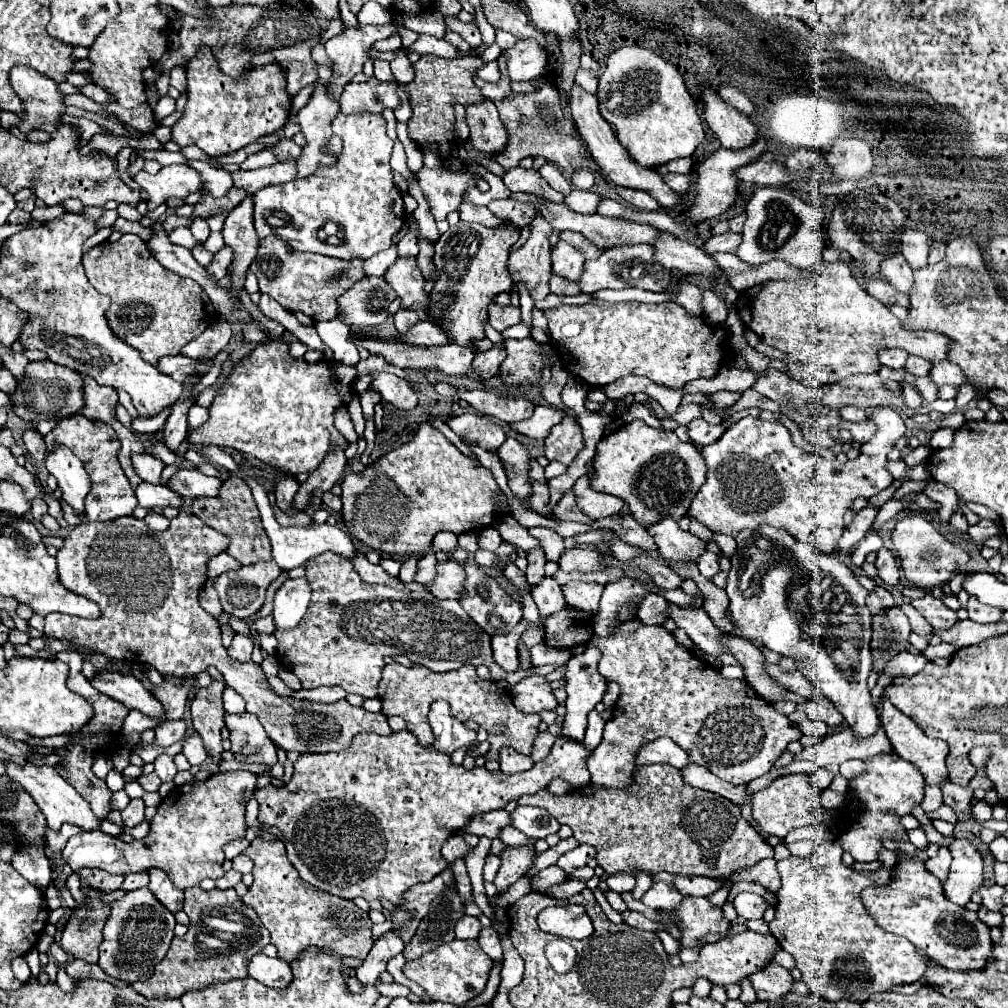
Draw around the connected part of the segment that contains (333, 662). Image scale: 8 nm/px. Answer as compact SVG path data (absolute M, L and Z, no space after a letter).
M325 551L323 555L313 557L307 565L305 577L313 589L313 597L305 617L292 630L273 632L278 640L277 661L301 679L303 689L339 685L347 693L357 693L365 699L377 697L377 685L381 681L381 659L385 655L407 655L413 663L421 663L437 673L453 671L467 663L473 667L485 665L493 681L506 680L512 686L533 674L546 676L558 667L548 664L507 673L493 661L491 637L479 629L479 625L463 611L457 601L435 599L435 595L431 595L429 591L397 591L387 585L367 585L359 579L359 575L355 575L355 571L351 569L351 561L343 555Z

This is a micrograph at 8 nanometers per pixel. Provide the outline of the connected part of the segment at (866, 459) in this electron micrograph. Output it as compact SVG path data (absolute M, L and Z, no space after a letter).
M889 407L875 409L871 419L877 425L877 433L863 445L863 453L857 459L823 461L815 453L799 453L783 423L743 417L717 443L701 449L707 463L707 483L693 499L689 517L713 533L731 537L737 537L743 529L771 525L829 555L835 539L843 533L843 515L851 503L857 497L869 499L893 483L885 465L893 443L905 435L903 419Z

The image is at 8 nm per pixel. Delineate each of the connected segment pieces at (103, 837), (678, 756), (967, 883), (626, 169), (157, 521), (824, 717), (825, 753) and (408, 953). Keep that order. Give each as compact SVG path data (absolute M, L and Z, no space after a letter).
M229 771L213 773L207 781L193 781L181 787L175 787L157 807L157 813L151 821L151 831L145 839L135 839L131 843L111 837L103 831L77 833L73 835L65 849L63 861L79 871L83 867L97 867L113 875L127 873L147 873L153 867L163 869L177 889L185 891L199 885L203 879L223 877L223 845L245 837L245 803L253 797L257 787L257 775L249 771Z
M659 737L651 743L645 743L635 755L635 765L651 765L651 763L669 763L673 767L685 767L689 763L687 755L673 743L669 737Z
M953 839L949 851L953 855L953 863L947 879L941 881L943 895L951 903L963 907L969 903L971 893L983 885L983 859L967 839Z
M573 85L573 91L571 91L571 115L573 115L573 121L581 133L581 137L585 139L587 147L589 147L589 153L591 157L595 159L595 163L599 165L599 173L603 175L605 181L613 183L613 185L619 185L619 187L629 187L629 189L639 189L639 191L645 191L649 193L651 197L655 197L659 201L661 207L673 207L679 203L679 195L671 193L669 187L663 183L661 175L653 169L645 169L641 167L639 163L635 163L627 151L623 151L623 145L617 143L615 139L615 133L611 131L611 125L601 117L599 109L597 109L597 97L583 91L581 87Z
M149 513L149 515L145 517L145 521L147 521L147 523L149 523L149 527L151 527L151 529L155 529L155 531L165 531L165 529L169 527L169 519L167 519L165 515Z
M825 697L801 703L801 705L797 705L797 711L805 713L807 719L823 721L829 727L835 727L835 725L843 723L843 717L839 715L839 711L835 711L835 707L831 707L831 701L825 699Z
M879 729L875 737L859 741L851 735L851 731L841 731L831 737L825 737L815 747L807 747L801 753L793 755L793 761L785 765L779 775L791 775L791 773L807 773L813 775L817 767L827 767L827 765L841 765L843 761L849 759L869 759L879 753L891 753L891 743L885 737L885 731Z
M457 887L445 889L443 895L433 899L427 917L419 925L415 939L403 949L405 959L417 959L427 951L437 949L443 943L455 939L455 923L465 915L463 899L459 897Z

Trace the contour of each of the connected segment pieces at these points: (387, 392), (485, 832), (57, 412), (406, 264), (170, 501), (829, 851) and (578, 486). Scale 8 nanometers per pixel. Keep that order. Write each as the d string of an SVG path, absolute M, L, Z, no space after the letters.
M373 373L373 377L375 377L373 389L377 389L387 403L399 409L407 409L407 411L417 407L417 393L407 381L391 373Z
M503 809L499 811L491 811L487 815L475 815L465 827L461 827L461 831L465 833L473 833L477 837L487 837L487 839L495 839L499 829L511 825L511 815Z
M49 359L29 363L25 369L23 381L17 383L15 395L11 393L9 397L11 397L13 413L25 421L37 423L43 419L63 419L63 417L69 417L83 409L81 375L67 367L59 367L57 363L51 363Z
M397 257L397 261L385 271L385 279L397 291L401 307L427 307L429 299L423 293L425 277L417 267L417 257Z
M141 483L137 487L137 499L141 507L175 507L175 509L183 509L183 497L177 495L175 491L163 487L163 485L149 485L149 483Z
M821 843L815 853L807 859L789 857L779 861L777 871L781 875L781 889L777 893L777 909L775 919L769 923L773 937L779 945L793 955L795 967L801 971L801 979L807 983L811 993L821 995L823 999L837 1003L841 999L851 999L855 1003L865 1003L873 993L891 991L897 985L907 985L919 981L925 973L925 959L917 953L915 945L903 937L883 931L877 923L867 915L859 893L869 885L883 885L889 883L889 871L853 871L841 863L841 845L835 843Z
M589 475L577 479L577 483L573 487L573 493L575 493L575 499L577 499L577 507L585 515L589 515L591 519L603 519L603 517L619 515L625 507L625 503L619 497L593 491L589 487Z

